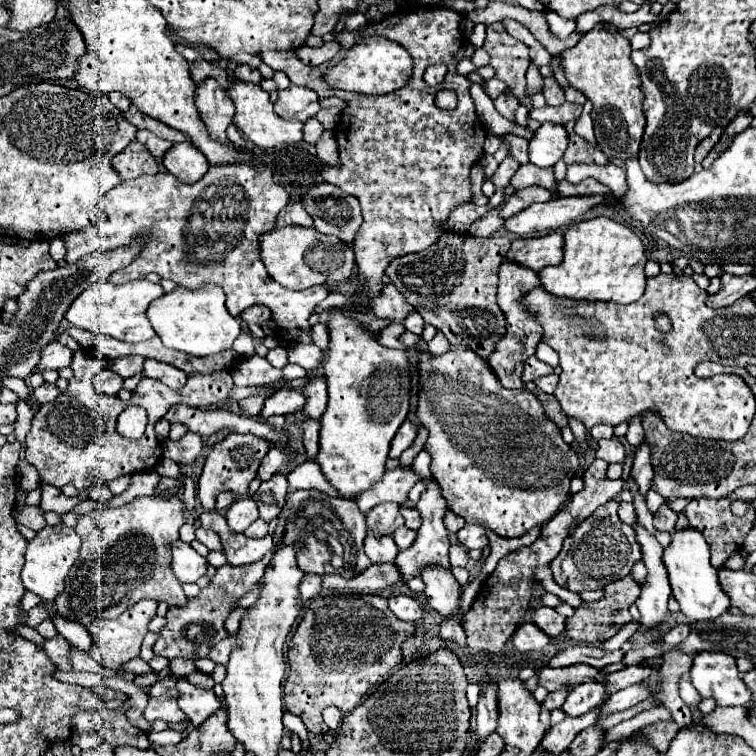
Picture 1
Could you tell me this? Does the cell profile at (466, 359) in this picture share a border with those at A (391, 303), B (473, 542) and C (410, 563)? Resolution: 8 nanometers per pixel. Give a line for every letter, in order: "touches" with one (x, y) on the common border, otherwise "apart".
A: apart
B: touches (477, 524)
C: touches (440, 491)

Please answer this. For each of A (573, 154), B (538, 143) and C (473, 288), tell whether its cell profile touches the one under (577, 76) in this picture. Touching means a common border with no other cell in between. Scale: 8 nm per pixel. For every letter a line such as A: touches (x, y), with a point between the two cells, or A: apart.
A: touches (601, 151)
B: apart
C: apart

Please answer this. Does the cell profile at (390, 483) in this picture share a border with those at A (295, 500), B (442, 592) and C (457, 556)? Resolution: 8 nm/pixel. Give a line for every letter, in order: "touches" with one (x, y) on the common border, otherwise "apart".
A: touches (358, 507)
B: apart
C: apart

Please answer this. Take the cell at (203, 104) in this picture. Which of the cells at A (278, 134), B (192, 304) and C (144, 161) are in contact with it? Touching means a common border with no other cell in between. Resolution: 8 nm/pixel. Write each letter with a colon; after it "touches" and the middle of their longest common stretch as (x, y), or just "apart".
A: touches (232, 104)
B: apart
C: apart

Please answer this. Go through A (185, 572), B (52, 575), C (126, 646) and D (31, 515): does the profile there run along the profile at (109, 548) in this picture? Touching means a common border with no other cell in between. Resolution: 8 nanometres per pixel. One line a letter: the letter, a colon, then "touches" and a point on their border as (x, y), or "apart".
A: touches (171, 562)
B: touches (71, 565)
C: touches (122, 612)
D: apart

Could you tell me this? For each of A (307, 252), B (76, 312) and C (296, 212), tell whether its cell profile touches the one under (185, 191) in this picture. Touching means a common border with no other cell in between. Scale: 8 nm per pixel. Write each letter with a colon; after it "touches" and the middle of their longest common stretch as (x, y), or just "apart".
A: touches (276, 280)
B: touches (124, 282)
C: touches (279, 212)

